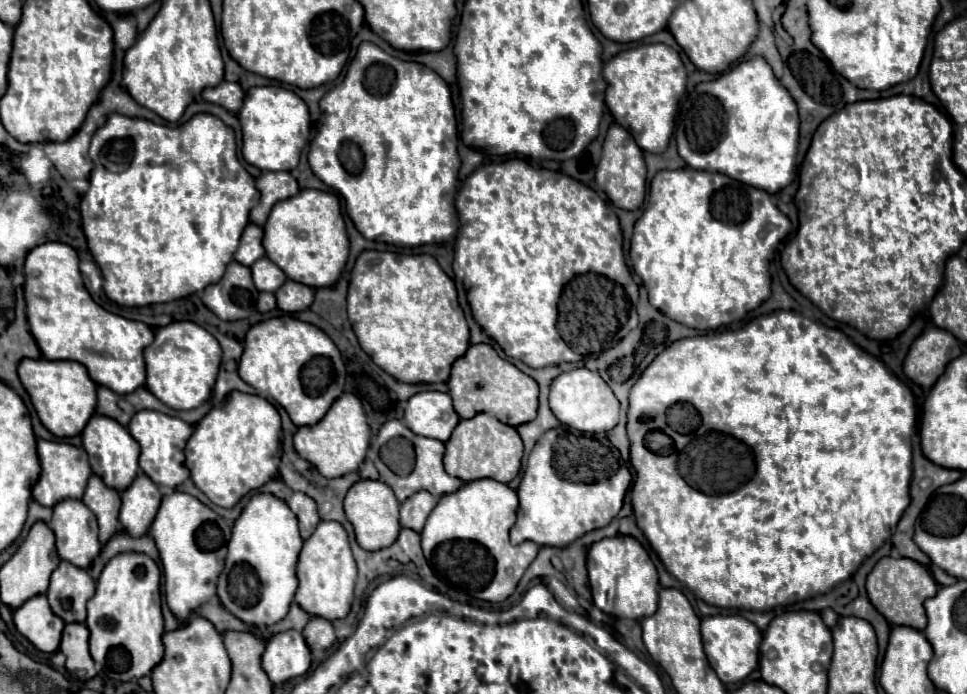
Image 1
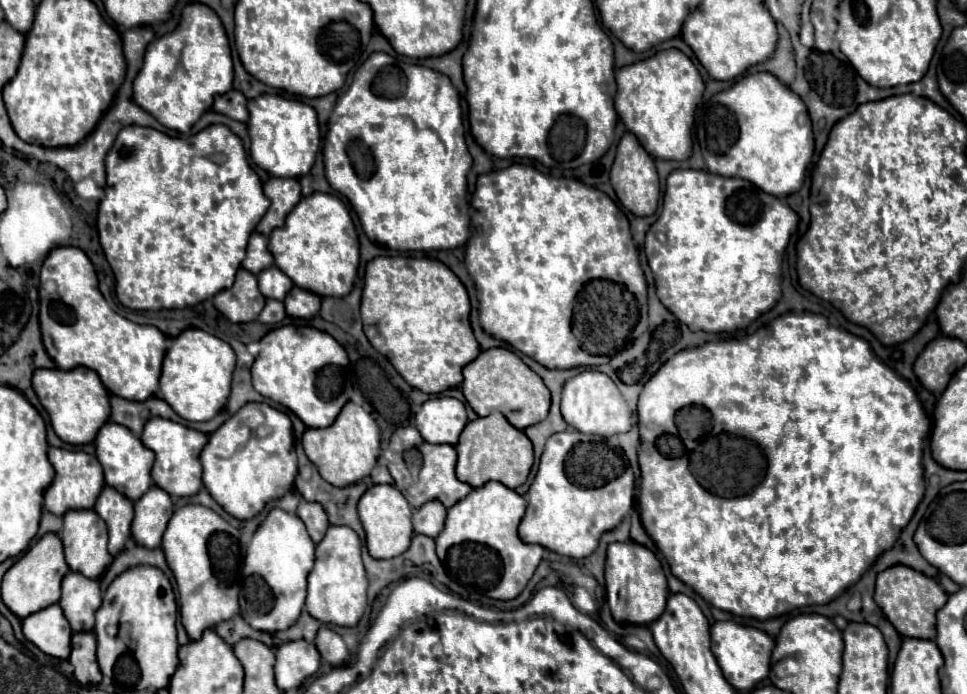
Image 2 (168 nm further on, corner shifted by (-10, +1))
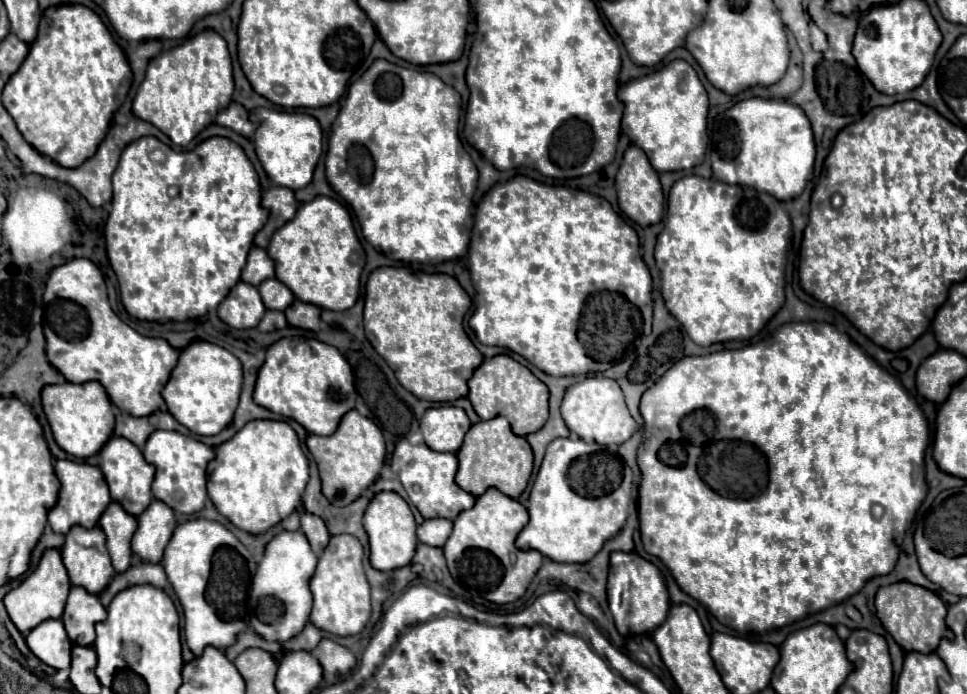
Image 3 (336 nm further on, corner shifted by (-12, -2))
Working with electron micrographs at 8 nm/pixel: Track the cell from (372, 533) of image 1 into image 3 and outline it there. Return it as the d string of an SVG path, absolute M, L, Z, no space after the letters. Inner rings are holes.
M383 491L373 497L369 503L365 517L363 517L365 531L369 535L369 545L371 545L371 565L379 571L391 571L399 569L403 565L411 563L411 557L415 555L417 547L417 535L415 535L415 519L413 513L403 497L391 491Z

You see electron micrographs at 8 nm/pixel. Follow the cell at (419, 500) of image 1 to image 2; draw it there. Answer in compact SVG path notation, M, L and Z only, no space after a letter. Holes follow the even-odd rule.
M429 500L413 512L413 528L417 534L435 538L445 524L445 516L447 516L447 508L437 500Z

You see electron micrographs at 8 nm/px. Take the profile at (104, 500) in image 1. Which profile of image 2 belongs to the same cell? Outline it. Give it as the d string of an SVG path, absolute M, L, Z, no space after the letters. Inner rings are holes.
M105 486L95 502L95 512L105 520L109 528L109 552L115 556L123 550L125 540L129 538L133 502L129 502L129 498L125 498L111 486Z

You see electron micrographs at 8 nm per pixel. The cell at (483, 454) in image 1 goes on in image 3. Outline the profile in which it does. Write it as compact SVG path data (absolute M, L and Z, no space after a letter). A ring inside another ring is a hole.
M495 417L471 425L471 429L465 435L463 447L457 453L457 459L459 459L459 471L455 481L463 491L471 493L473 497L479 497L489 487L495 487L507 497L517 499L525 491L533 469L533 451L527 439L515 435L505 417Z

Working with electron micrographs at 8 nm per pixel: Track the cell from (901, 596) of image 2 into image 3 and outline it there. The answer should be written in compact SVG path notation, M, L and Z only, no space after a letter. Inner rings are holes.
M893 583L893 585L881 587L875 597L875 609L883 627L907 653L909 651L935 653L935 649L939 647L939 641L943 639L943 629L947 629L943 625L947 615L947 603L935 593L913 583Z

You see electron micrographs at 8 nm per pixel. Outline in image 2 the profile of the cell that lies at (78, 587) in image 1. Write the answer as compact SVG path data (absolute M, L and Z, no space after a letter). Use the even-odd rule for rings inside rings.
M69 572L61 582L59 606L73 632L87 632L95 624L95 610L101 606L101 588L97 580Z

